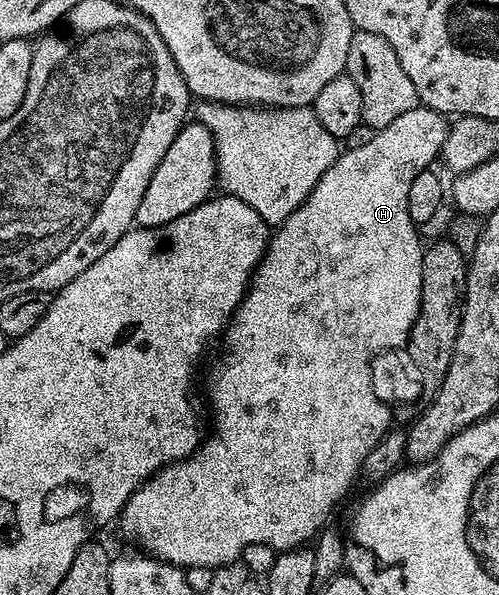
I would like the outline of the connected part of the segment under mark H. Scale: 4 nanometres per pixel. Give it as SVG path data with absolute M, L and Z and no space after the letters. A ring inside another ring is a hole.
M417 107L406 111L406 115L398 115L398 119L390 123L390 127L373 132L370 143L365 143L363 147L345 148L326 171L326 175L318 179L314 191L310 191L310 195L298 209L271 234L264 258L256 264L252 280L248 282L248 292L241 299L222 334L224 350L208 373L208 401L212 404L213 415L216 416L212 421L212 434L209 437L207 434L206 440L192 456L165 465L137 487L120 512L118 525L144 548L141 550L145 554L155 557L157 561L167 561L169 565L183 567L188 571L211 571L219 569L222 565L239 562L239 557L251 545L265 545L266 548L272 549L271 551L291 551L307 546L329 524L328 516L331 515L332 508L351 491L356 476L364 469L367 455L394 425L394 413L391 408L378 417L366 415L362 411L354 413L352 409L344 411L344 381L338 387L338 379L344 379L344 369L372 369L372 359L376 354L386 349L404 349L407 346L408 334L411 333L414 319L420 310L425 246L420 245L420 237L416 234L419 233L418 226L410 219L406 199L410 196L410 183L414 183L417 175L423 169L429 168L433 164L431 161L436 161L441 154L449 126L449 118L433 109Z

